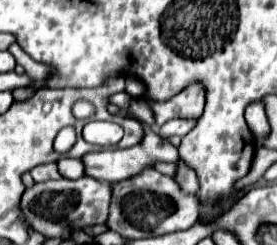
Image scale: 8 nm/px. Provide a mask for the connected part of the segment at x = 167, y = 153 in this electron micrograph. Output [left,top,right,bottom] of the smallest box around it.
[81,123,179,183]

